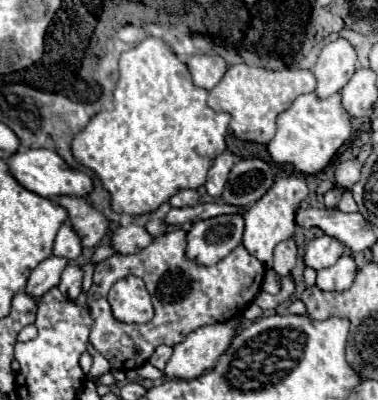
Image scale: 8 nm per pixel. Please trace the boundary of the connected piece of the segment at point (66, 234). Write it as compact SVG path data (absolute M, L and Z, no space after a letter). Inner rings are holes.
M65 221L57 233L57 239L53 245L53 255L59 255L59 257L73 261L79 257L79 253L81 253L81 239L75 233L75 229L71 227L71 223Z

